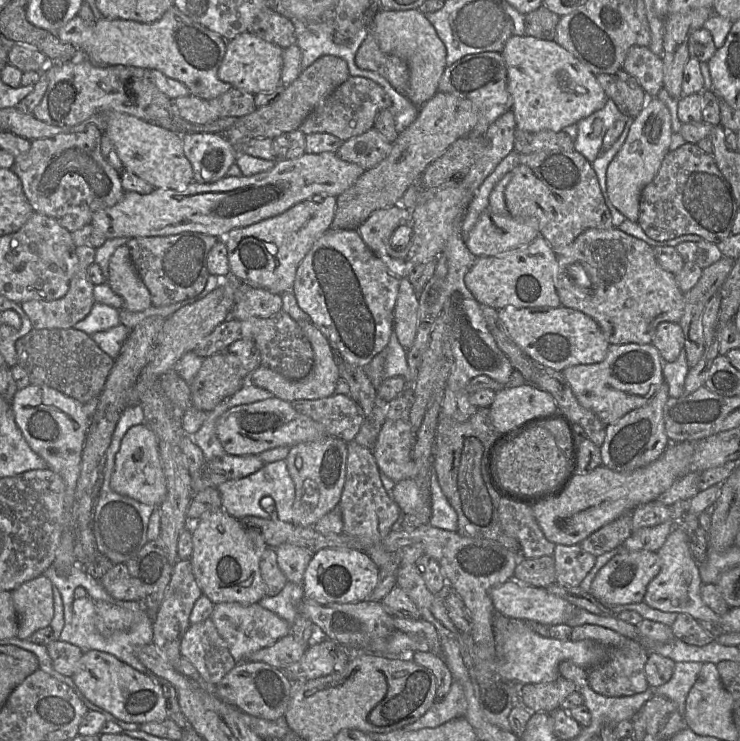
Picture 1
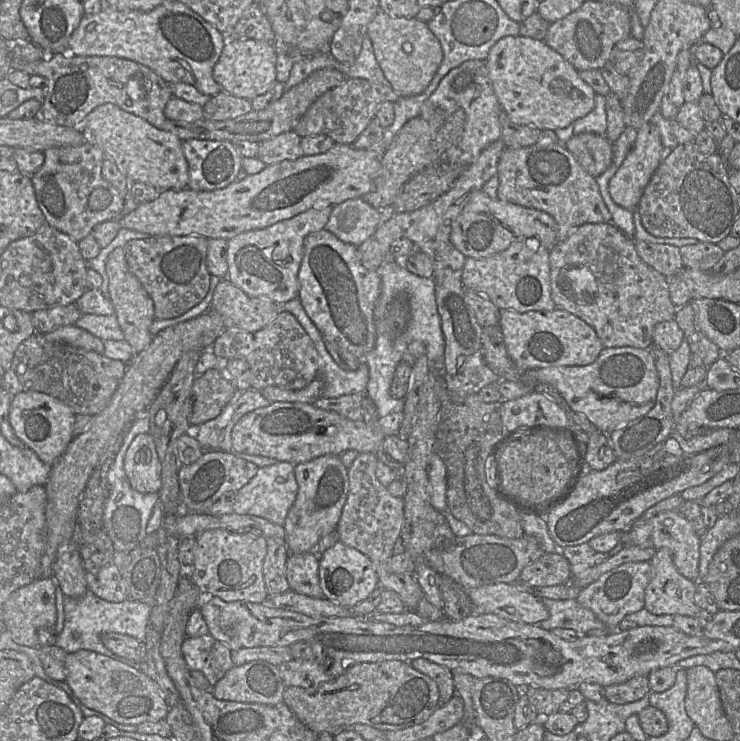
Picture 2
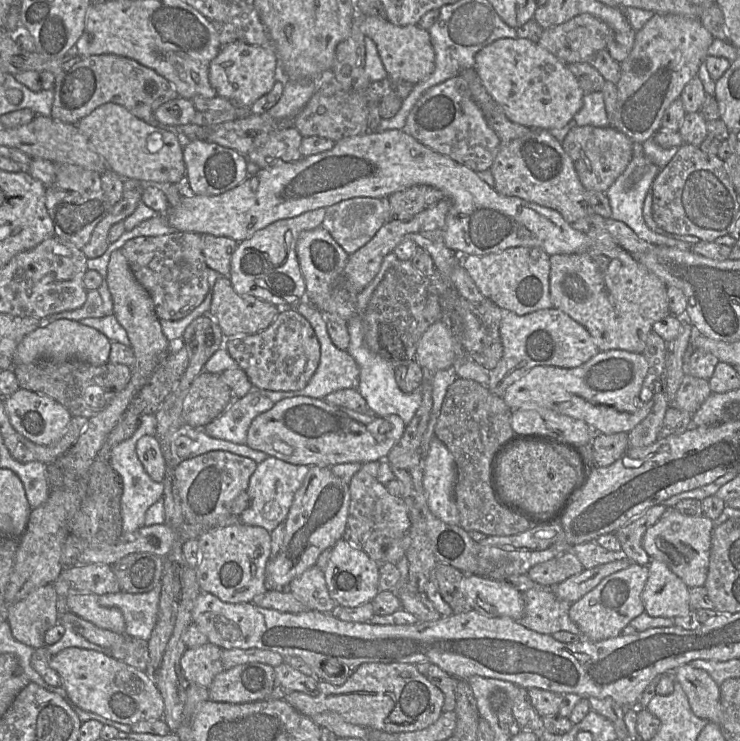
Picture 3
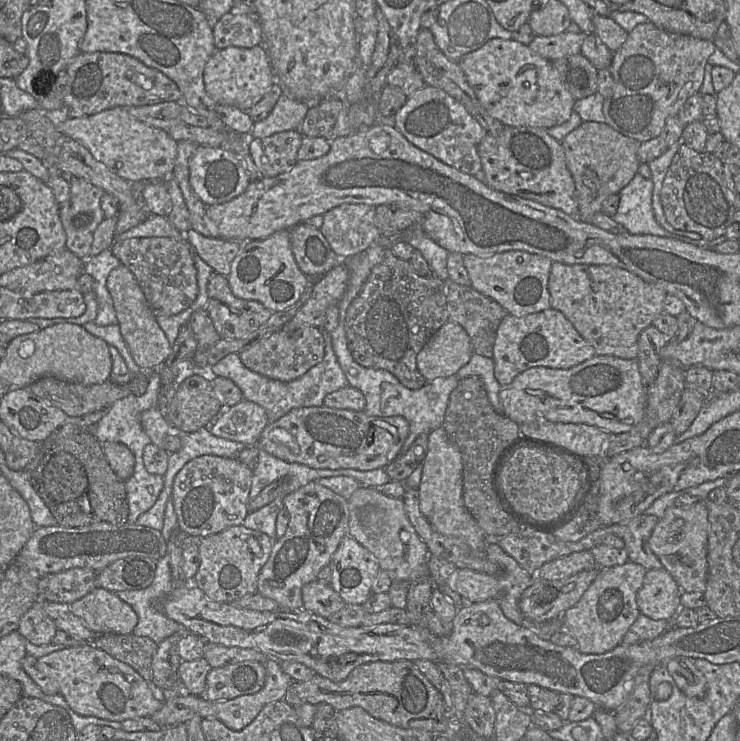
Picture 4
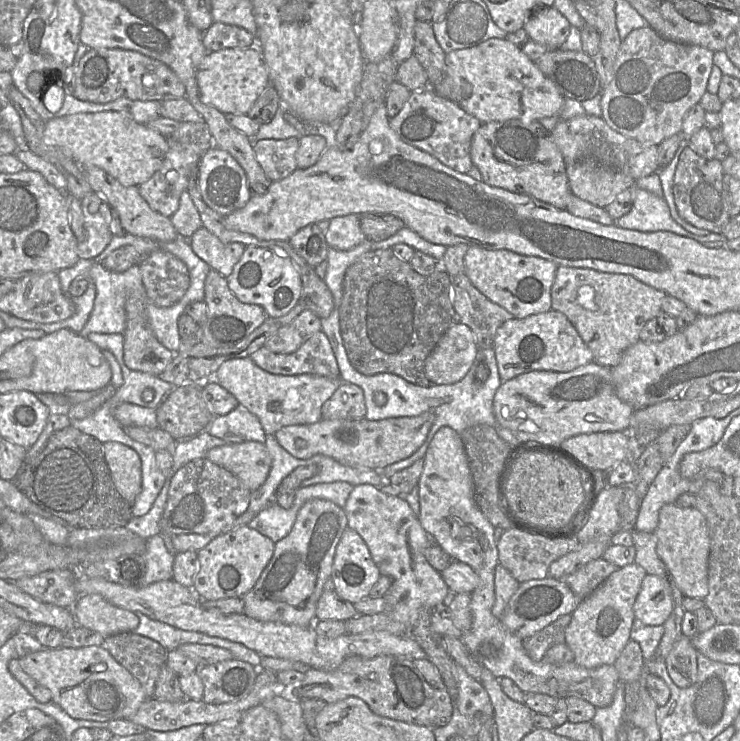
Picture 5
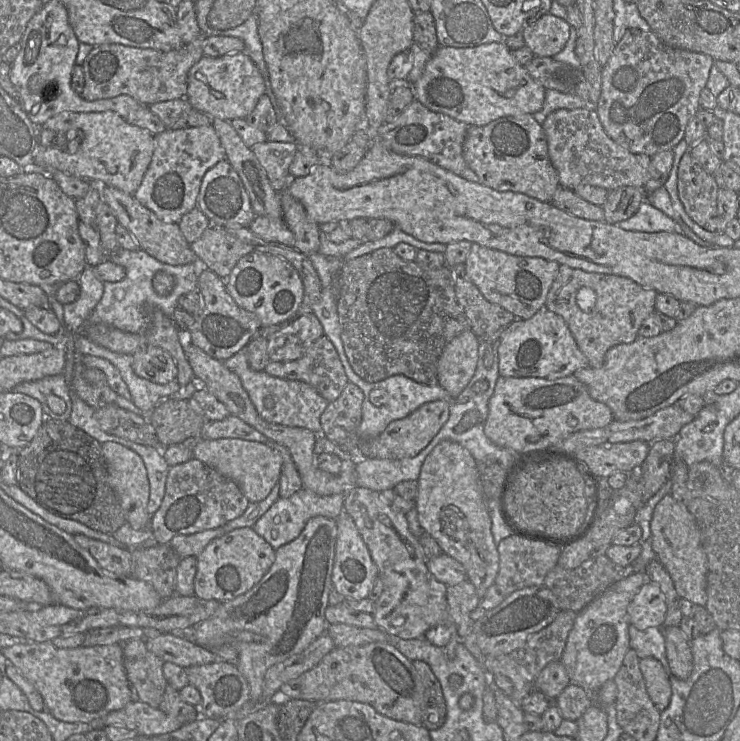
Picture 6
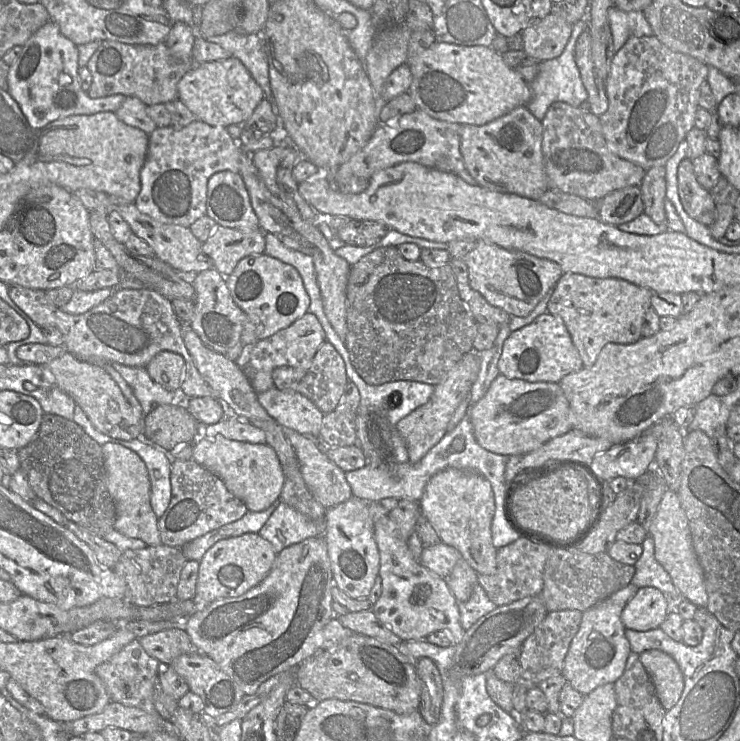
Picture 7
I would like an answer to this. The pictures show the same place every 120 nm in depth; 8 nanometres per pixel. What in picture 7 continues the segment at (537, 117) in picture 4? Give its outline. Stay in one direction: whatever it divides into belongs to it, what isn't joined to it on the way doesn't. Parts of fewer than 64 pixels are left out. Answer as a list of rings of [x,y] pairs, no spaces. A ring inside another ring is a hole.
[[[435,41],[419,56],[408,59],[408,64],[412,74],[409,94],[419,110],[437,120],[482,126],[517,107],[526,106],[531,99],[529,84],[514,68],[506,65],[502,54],[491,46],[460,46]]]

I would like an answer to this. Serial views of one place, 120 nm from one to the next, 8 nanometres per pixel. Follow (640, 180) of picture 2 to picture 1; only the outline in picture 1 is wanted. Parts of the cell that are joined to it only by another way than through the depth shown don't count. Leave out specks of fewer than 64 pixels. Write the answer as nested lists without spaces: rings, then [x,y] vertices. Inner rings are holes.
[[[657,97],[649,98],[639,115],[634,118],[628,136],[619,152],[608,165],[606,190],[613,206],[631,222],[639,217],[643,189],[655,178],[671,143],[671,114]]]

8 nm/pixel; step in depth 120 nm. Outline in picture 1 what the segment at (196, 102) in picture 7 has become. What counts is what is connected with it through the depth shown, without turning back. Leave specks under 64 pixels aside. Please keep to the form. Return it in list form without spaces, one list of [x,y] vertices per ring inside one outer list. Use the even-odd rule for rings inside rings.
[[[244,32],[227,41],[226,52],[217,75],[220,80],[231,84],[232,87],[256,95],[271,92],[281,84],[282,67],[283,48],[250,32]]]

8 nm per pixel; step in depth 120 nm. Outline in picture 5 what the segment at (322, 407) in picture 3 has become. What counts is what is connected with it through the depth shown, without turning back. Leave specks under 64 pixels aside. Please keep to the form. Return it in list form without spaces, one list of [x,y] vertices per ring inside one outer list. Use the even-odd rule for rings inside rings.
[[[424,412],[415,417],[396,417],[382,420],[321,419],[313,424],[290,425],[279,429],[275,439],[291,456],[306,460],[316,454],[333,458],[342,465],[380,471],[404,460],[425,442],[435,421],[435,415]]]

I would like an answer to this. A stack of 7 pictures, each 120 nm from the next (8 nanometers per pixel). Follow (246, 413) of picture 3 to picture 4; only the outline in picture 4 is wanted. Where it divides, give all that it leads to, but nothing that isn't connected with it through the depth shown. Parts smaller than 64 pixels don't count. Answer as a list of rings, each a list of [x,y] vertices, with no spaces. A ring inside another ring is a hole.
[[[242,399],[239,403],[223,409],[208,430],[215,436],[255,446],[268,423],[263,407]]]

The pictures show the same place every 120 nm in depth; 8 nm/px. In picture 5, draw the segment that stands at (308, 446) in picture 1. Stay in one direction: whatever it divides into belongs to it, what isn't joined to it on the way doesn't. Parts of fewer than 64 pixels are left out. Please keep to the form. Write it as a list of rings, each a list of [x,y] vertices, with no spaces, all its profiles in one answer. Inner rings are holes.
[[[313,499],[306,502],[299,510],[289,534],[275,542],[272,558],[255,585],[242,597],[243,613],[261,621],[277,621],[299,626],[314,624],[317,601],[324,590],[324,583],[331,577],[336,547],[347,527],[345,511],[335,503],[324,499]]]

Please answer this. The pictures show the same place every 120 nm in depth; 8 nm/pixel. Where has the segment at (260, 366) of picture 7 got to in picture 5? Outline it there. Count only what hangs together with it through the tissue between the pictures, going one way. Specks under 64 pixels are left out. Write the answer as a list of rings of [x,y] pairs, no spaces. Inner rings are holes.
[[[305,310],[275,332],[264,347],[274,353],[291,354],[318,331],[321,331],[321,319],[314,312]]]

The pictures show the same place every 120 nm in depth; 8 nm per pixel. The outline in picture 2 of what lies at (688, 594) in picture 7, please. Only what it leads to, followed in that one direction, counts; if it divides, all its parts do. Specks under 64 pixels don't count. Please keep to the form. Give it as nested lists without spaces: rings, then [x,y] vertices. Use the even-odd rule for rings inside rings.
[[[665,511],[650,519],[639,518],[635,520],[627,529],[627,532],[623,532],[621,542],[625,542],[626,546],[637,545],[642,548],[654,548],[655,550],[666,548],[670,551],[673,563],[681,575],[696,583],[700,581],[701,537],[678,511]]]

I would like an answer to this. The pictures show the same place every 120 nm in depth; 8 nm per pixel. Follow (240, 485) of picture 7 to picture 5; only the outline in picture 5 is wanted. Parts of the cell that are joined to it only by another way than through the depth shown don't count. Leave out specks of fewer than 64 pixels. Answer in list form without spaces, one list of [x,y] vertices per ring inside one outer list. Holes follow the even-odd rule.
[[[256,441],[214,447],[205,458],[233,473],[251,492],[263,485],[272,464],[266,446]]]

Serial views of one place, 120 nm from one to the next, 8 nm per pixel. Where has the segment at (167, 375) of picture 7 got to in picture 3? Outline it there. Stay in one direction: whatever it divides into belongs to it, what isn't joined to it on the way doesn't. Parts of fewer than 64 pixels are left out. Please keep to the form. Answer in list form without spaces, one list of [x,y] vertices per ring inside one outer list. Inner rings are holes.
[[[121,249],[112,252],[107,269],[107,285],[113,300],[113,315],[126,330],[136,359],[149,354],[168,354],[172,346],[162,331],[153,300],[135,278]]]

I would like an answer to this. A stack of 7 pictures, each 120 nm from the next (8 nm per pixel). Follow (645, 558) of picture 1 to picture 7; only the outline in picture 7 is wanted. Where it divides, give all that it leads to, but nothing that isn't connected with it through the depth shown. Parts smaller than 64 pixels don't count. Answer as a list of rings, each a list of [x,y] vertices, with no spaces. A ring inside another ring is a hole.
[[[629,584],[583,612],[579,630],[565,656],[562,675],[584,696],[600,685],[615,683],[623,674],[631,647],[625,636],[626,627],[621,620],[621,614],[638,589]]]

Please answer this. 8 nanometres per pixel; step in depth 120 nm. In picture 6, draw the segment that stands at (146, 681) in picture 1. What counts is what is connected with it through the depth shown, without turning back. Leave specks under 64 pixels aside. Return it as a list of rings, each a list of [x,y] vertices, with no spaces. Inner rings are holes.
[[[8,641],[2,644],[1,653],[38,691],[46,711],[60,721],[68,723],[97,722],[108,713],[123,708],[135,699],[134,691],[123,667],[123,644],[56,648],[51,642],[19,643]]]

